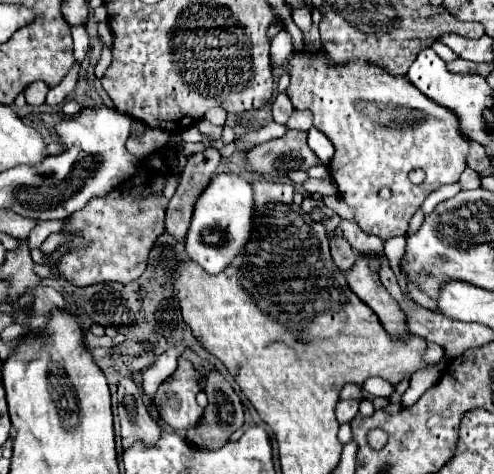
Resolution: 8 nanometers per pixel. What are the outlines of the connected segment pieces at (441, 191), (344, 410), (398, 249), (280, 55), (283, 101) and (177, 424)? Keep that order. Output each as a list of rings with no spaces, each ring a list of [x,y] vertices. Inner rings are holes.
[[[458,182],[454,184],[446,184],[446,186],[440,186],[436,192],[432,192],[432,194],[424,200],[424,204],[422,204],[424,214],[430,214],[438,202],[454,197],[460,192],[460,190],[461,187]]]
[[[340,400],[336,404],[336,420],[338,420],[338,424],[350,422],[358,413],[358,404],[360,404],[358,400]]]
[[[397,236],[384,241],[384,253],[386,254],[390,266],[398,279],[399,285],[402,286],[402,294],[406,294],[406,298],[410,298],[410,292],[408,292],[408,286],[399,265],[400,260],[405,254],[405,247],[405,236]]]
[[[284,28],[274,40],[272,40],[272,48],[270,48],[270,58],[272,58],[272,64],[274,66],[280,66],[284,64],[290,54],[292,54],[294,46],[292,46],[292,38],[290,38],[290,32]]]
[[[278,94],[272,104],[272,116],[274,121],[285,124],[291,116],[294,108],[290,98],[286,98],[286,94]]]
[[[178,358],[182,360],[172,374],[172,382],[164,382],[158,390],[156,404],[160,408],[160,416],[164,424],[168,424],[174,430],[188,430],[196,426],[202,418],[202,408],[196,404],[196,394],[200,392],[198,380],[202,374],[186,362],[188,358]]]

